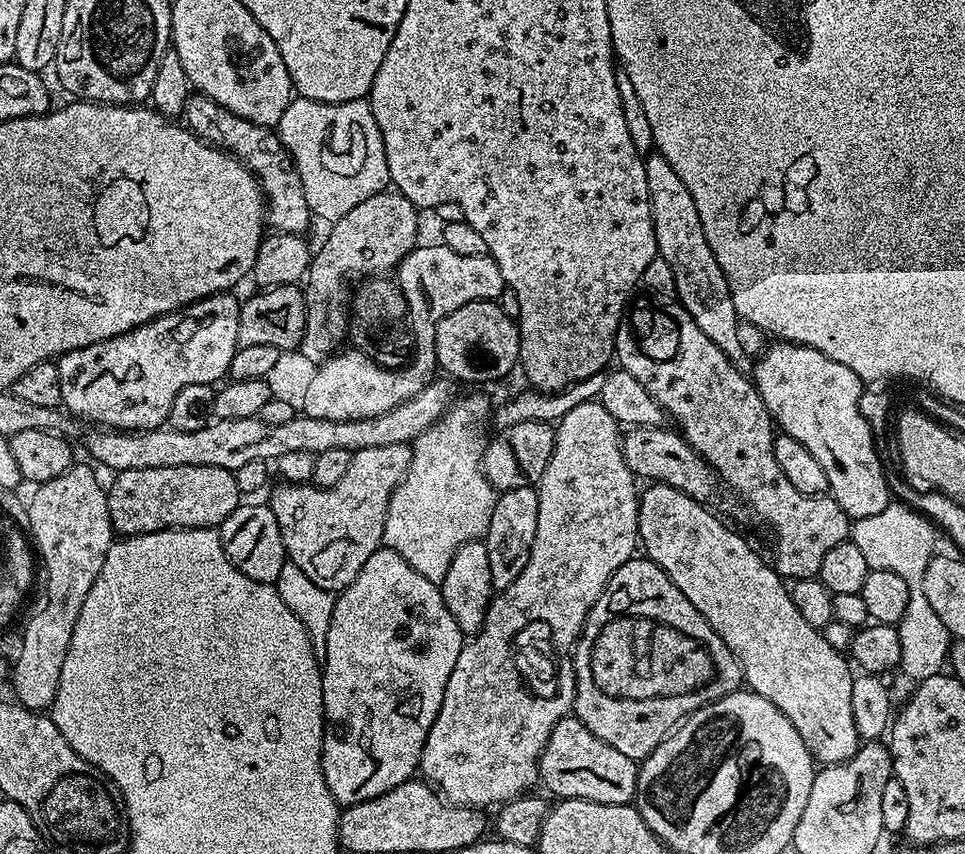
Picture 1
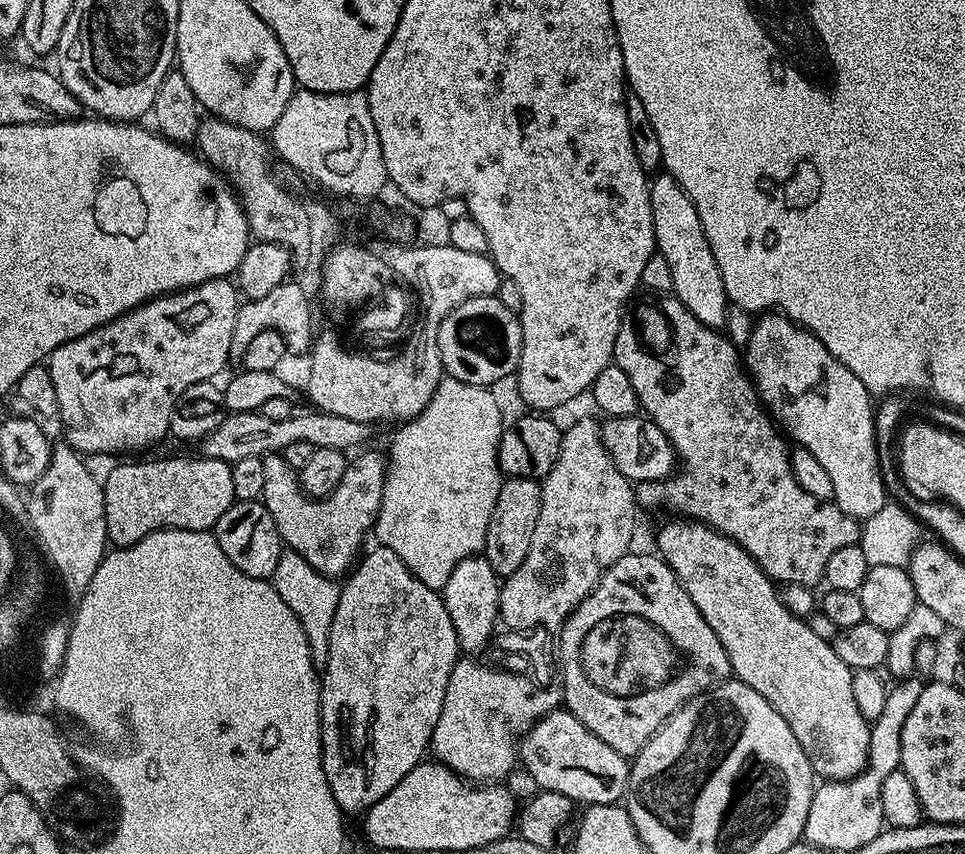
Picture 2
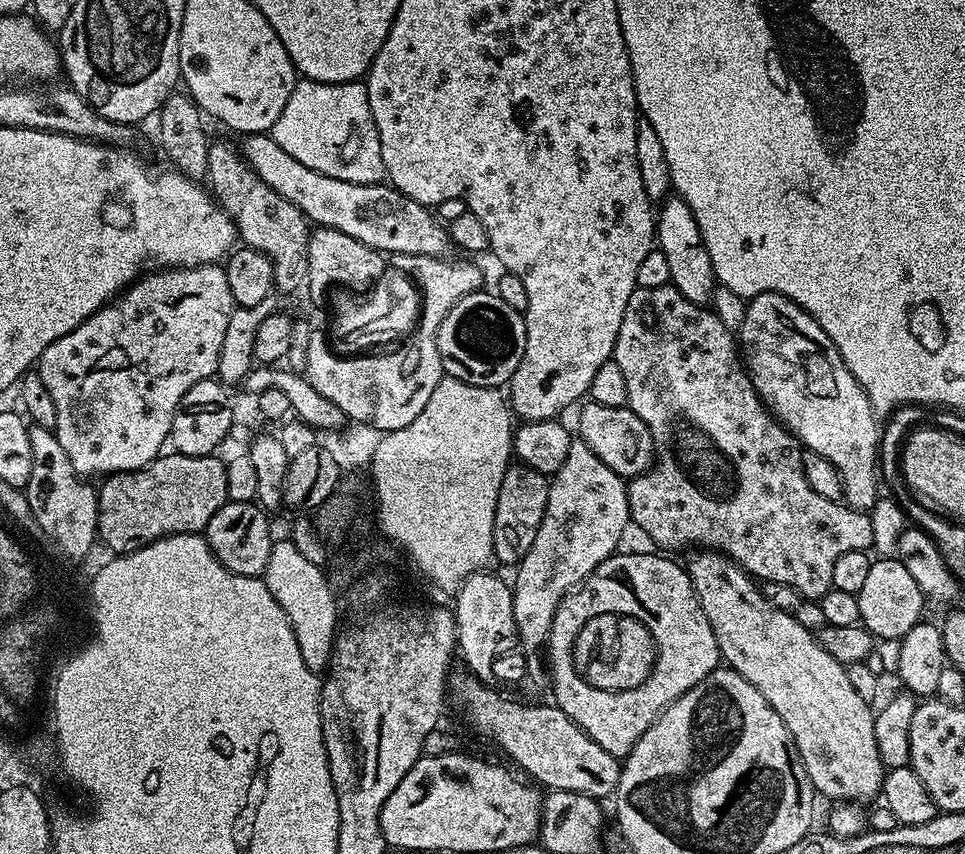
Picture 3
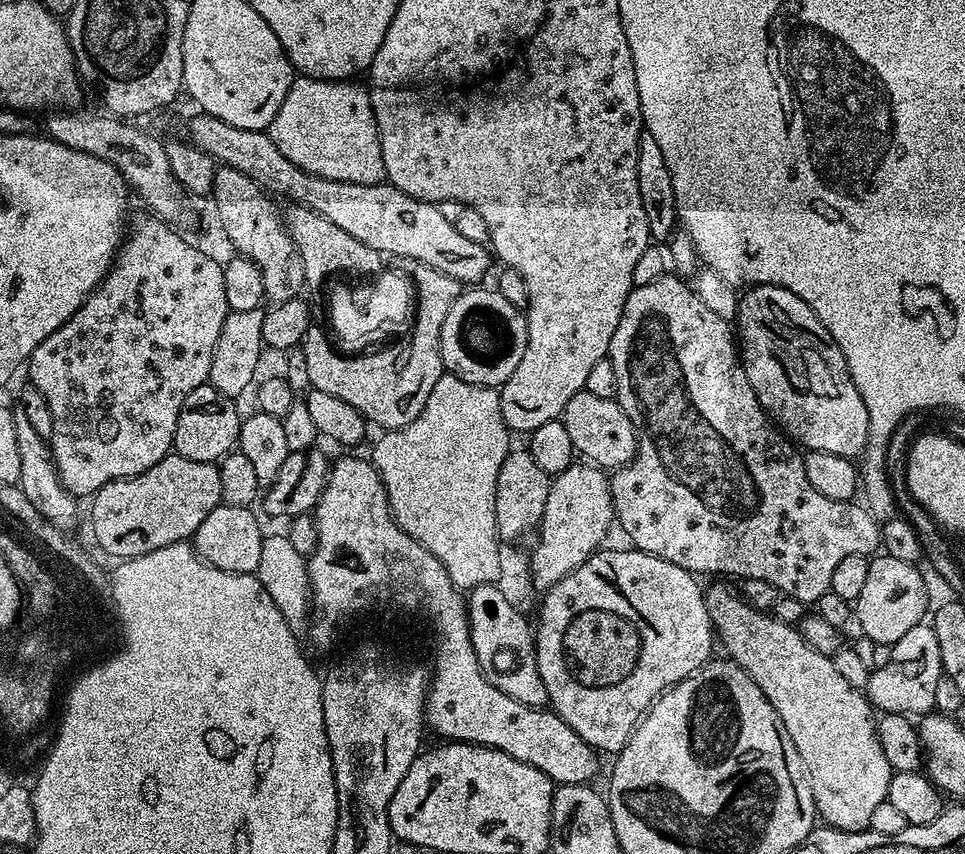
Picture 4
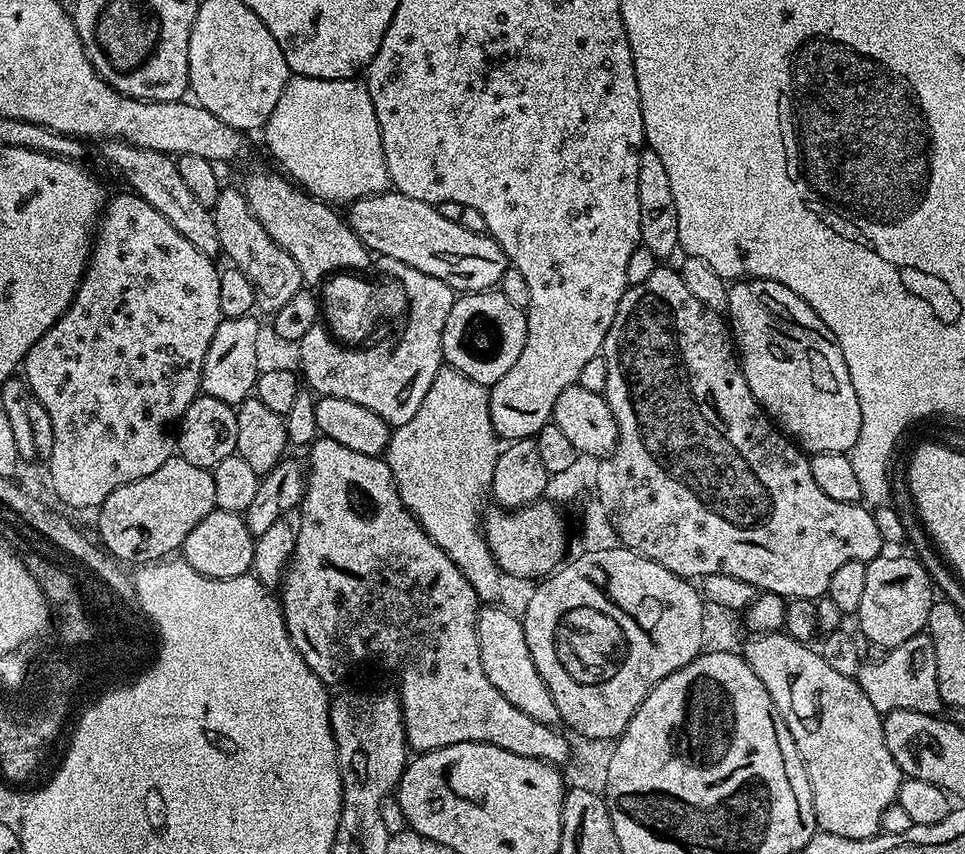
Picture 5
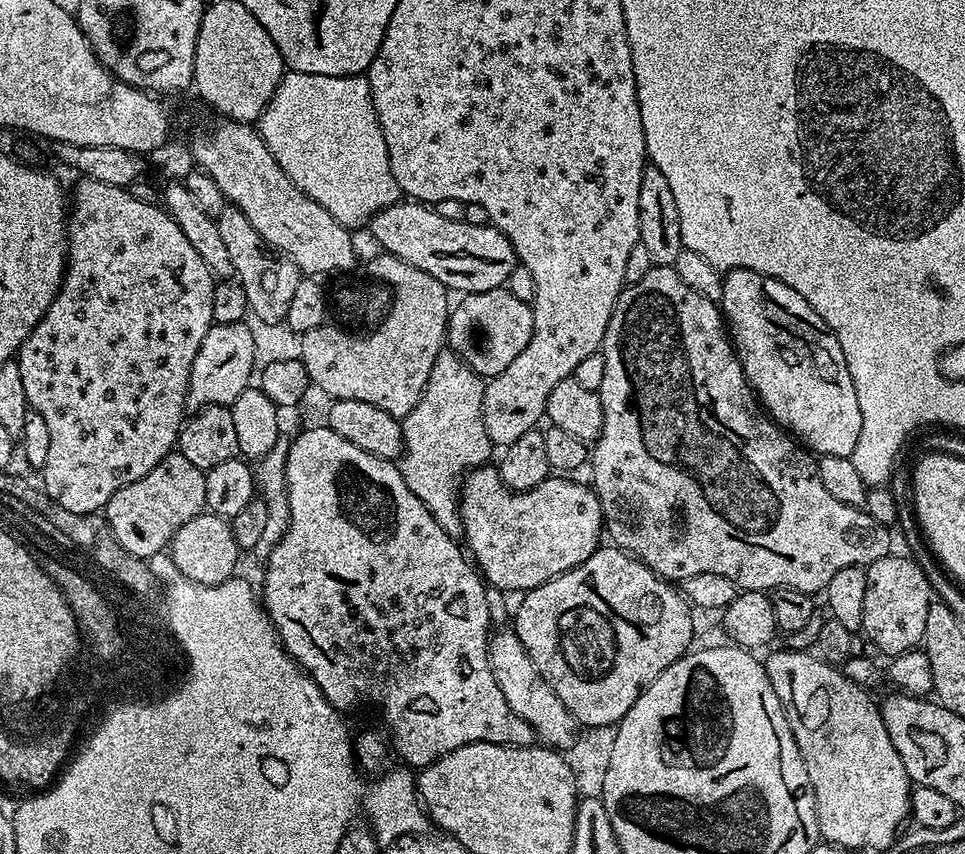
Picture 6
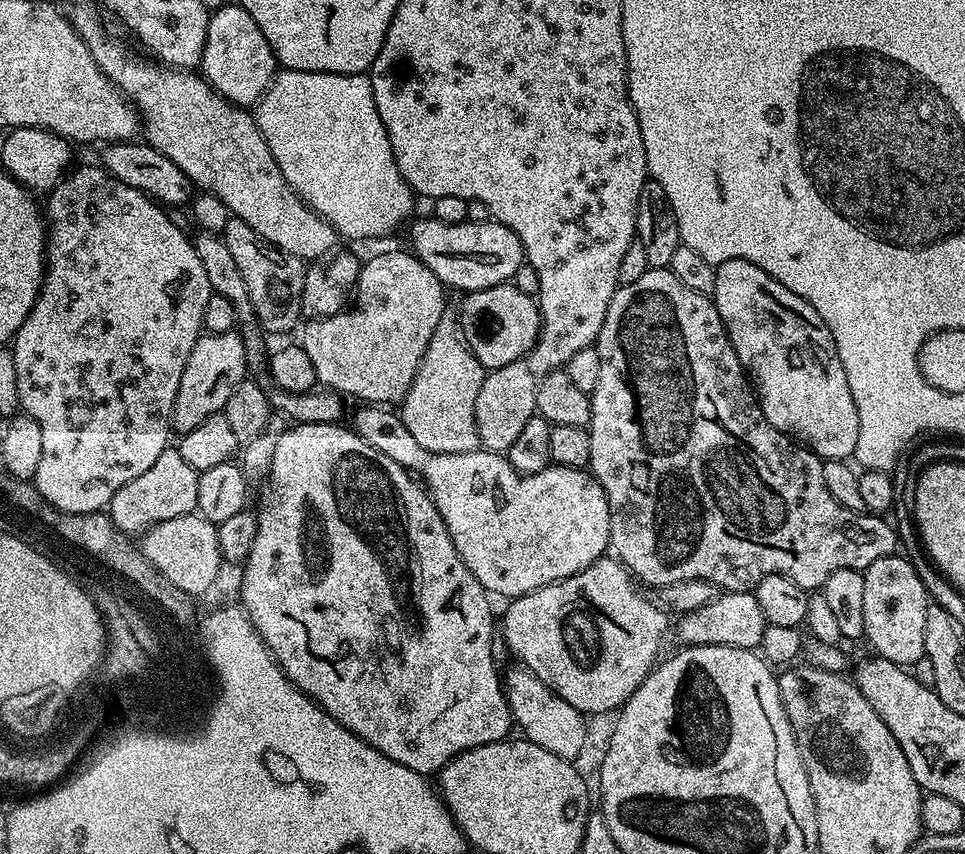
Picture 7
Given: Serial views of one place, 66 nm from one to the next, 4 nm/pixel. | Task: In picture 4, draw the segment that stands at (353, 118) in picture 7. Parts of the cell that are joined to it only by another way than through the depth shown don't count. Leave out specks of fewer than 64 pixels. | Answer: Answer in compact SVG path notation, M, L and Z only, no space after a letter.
M297 75L290 90L274 114L274 122L266 129L268 136L302 170L324 179L350 184L379 184L385 179L382 162L380 135L376 129L376 119L367 91L356 82L343 80L315 80L313 76Z

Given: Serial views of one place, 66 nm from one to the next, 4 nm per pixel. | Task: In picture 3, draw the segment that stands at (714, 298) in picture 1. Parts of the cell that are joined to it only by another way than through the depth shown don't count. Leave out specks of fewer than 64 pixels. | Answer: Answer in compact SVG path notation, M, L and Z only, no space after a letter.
M669 195L659 205L655 222L658 250L666 254L672 287L678 289L690 302L701 306L707 305L712 299L712 291L718 281L714 274L714 266L710 262L710 254L706 254L698 222L694 222L694 214L690 214L690 206L686 206L686 202L680 196Z

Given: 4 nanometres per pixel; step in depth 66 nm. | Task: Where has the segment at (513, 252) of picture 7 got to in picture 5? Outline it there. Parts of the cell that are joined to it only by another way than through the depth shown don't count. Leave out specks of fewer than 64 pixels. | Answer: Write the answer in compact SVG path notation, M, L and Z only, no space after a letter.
M395 190L352 201L347 205L346 219L369 253L398 258L398 262L406 262L406 266L414 266L414 270L446 282L457 294L495 289L510 266L507 254L494 237L466 230L459 220L442 218L435 204L406 198L406 194Z

